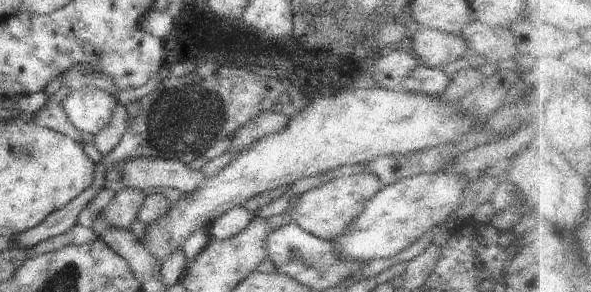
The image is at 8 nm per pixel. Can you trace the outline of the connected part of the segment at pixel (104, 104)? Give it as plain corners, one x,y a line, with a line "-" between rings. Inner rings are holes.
97,87
72,90
63,102
64,112
72,126
94,136
110,123
116,107
116,98

